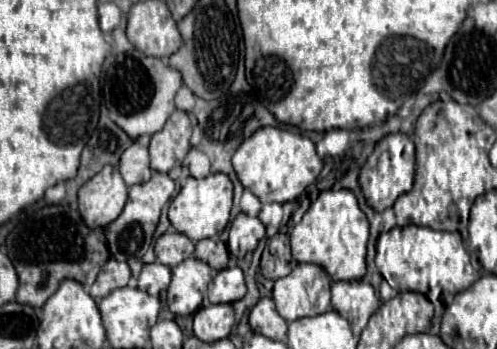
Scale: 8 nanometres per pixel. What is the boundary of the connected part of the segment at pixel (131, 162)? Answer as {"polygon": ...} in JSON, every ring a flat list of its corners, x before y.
{"polygon":[[134,142,128,150,124,150,120,158,120,172,128,186,148,182,152,176,148,164,148,148,142,148,138,142]]}

